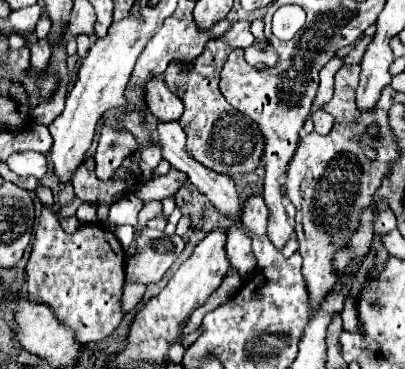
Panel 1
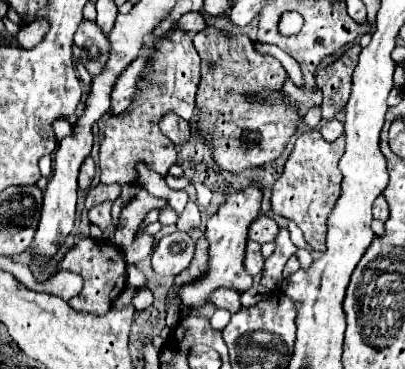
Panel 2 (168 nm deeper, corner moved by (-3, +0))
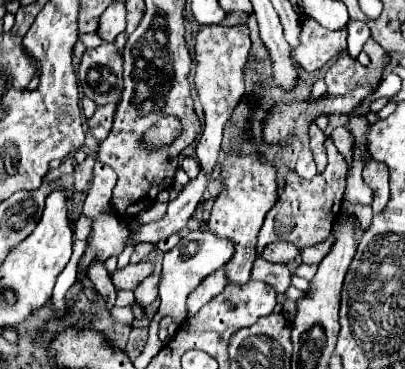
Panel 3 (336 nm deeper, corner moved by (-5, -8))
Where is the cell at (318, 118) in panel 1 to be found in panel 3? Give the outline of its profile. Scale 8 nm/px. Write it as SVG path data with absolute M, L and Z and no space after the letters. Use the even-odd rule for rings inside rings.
M339 126L339 128L335 128L335 130L331 132L333 144L337 146L337 150L339 150L345 158L351 158L351 146L353 146L353 140L351 140L351 138L353 138L351 132L349 132L347 128L343 128L343 126Z

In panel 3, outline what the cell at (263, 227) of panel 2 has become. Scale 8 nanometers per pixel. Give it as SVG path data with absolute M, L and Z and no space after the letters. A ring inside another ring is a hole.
M271 242L263 248L263 258L269 262L289 262L299 254L299 250L293 244L287 242Z

